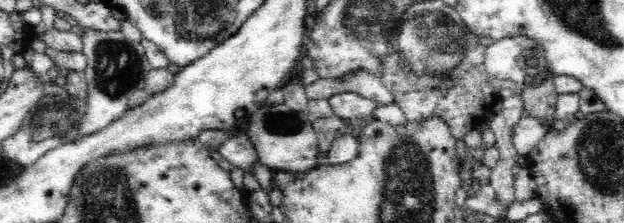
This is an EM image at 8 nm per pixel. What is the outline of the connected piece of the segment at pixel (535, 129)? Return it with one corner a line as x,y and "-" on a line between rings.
522,116
512,127
512,142
517,154
528,158
538,141
550,130
554,130
552,126
545,126
537,118

